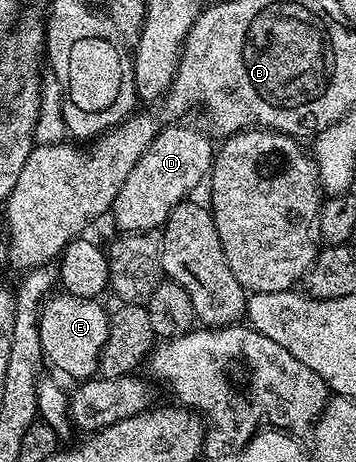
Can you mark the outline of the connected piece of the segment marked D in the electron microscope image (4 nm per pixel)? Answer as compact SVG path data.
M167 126L159 131L159 137L148 146L137 160L129 180L121 184L115 202L109 211L115 217L118 228L125 234L140 234L143 230L158 230L171 217L173 208L188 197L199 181L208 177L213 161L211 142L195 126Z

